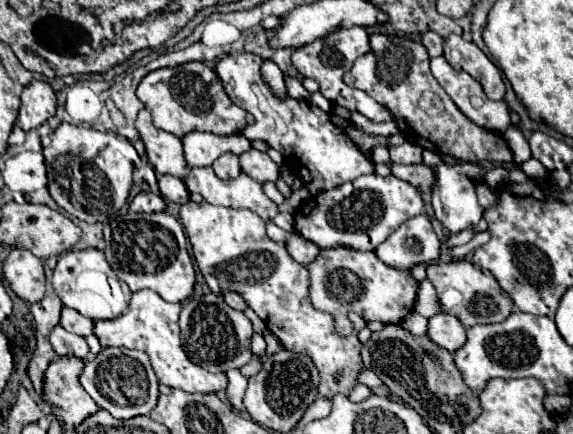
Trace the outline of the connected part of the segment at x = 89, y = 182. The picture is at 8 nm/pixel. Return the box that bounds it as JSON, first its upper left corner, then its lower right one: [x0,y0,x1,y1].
[44,125,136,223]

